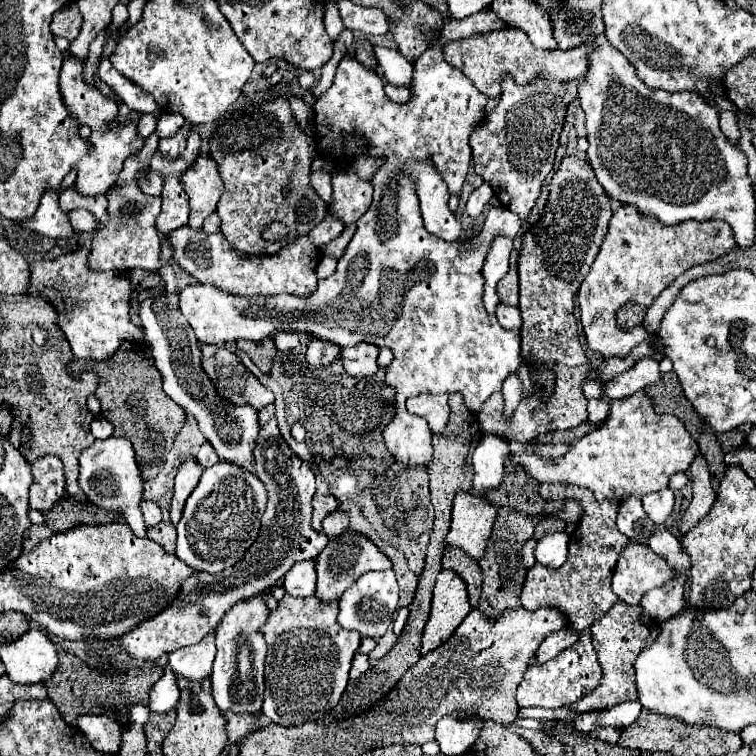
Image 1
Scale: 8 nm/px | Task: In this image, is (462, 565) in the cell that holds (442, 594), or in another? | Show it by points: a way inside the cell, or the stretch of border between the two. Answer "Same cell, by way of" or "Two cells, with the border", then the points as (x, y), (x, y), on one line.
Two cells, with the border (442, 570), (451, 570), (453, 573), (457, 573), (457, 575), (461, 577), (461, 579), (466, 583), (468, 600), (473, 607)

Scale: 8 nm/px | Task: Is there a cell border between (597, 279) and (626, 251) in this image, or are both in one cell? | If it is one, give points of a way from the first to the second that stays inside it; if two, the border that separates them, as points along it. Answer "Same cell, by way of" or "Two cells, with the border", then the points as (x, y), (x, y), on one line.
Same cell, by way of (602, 264)

